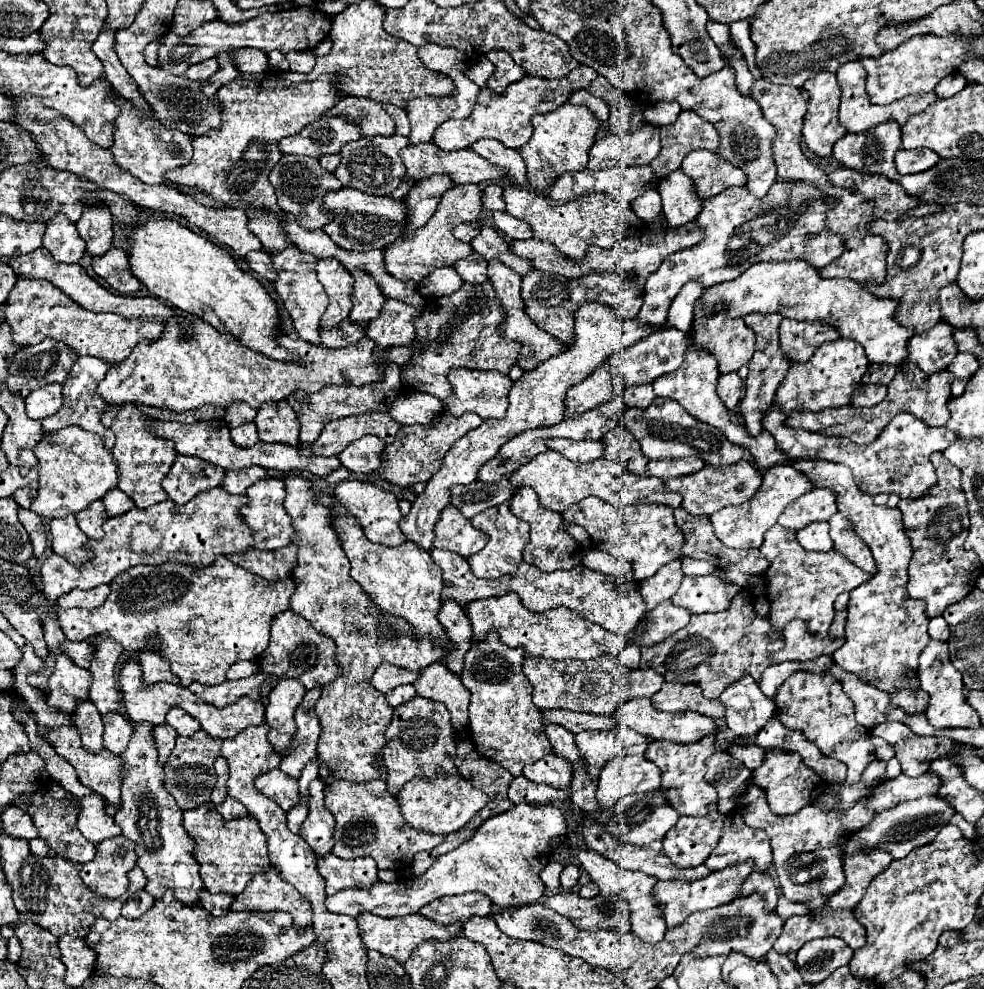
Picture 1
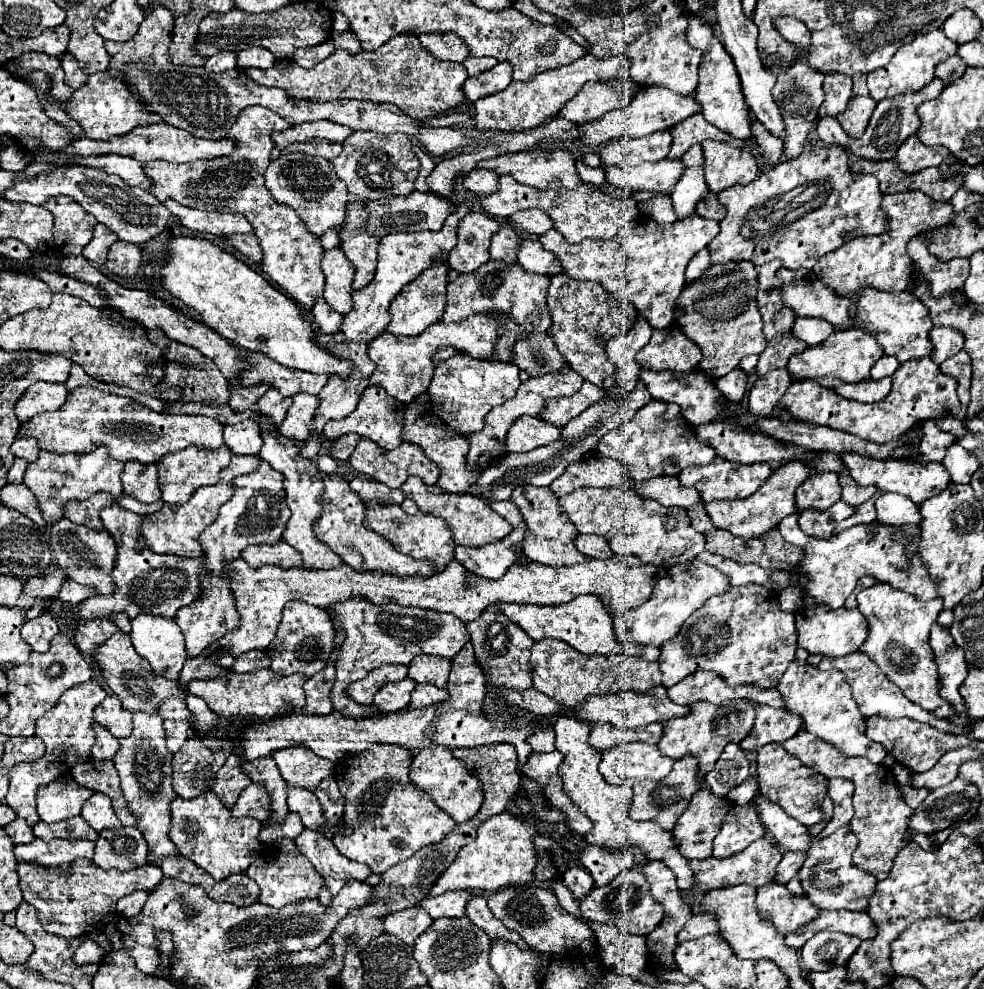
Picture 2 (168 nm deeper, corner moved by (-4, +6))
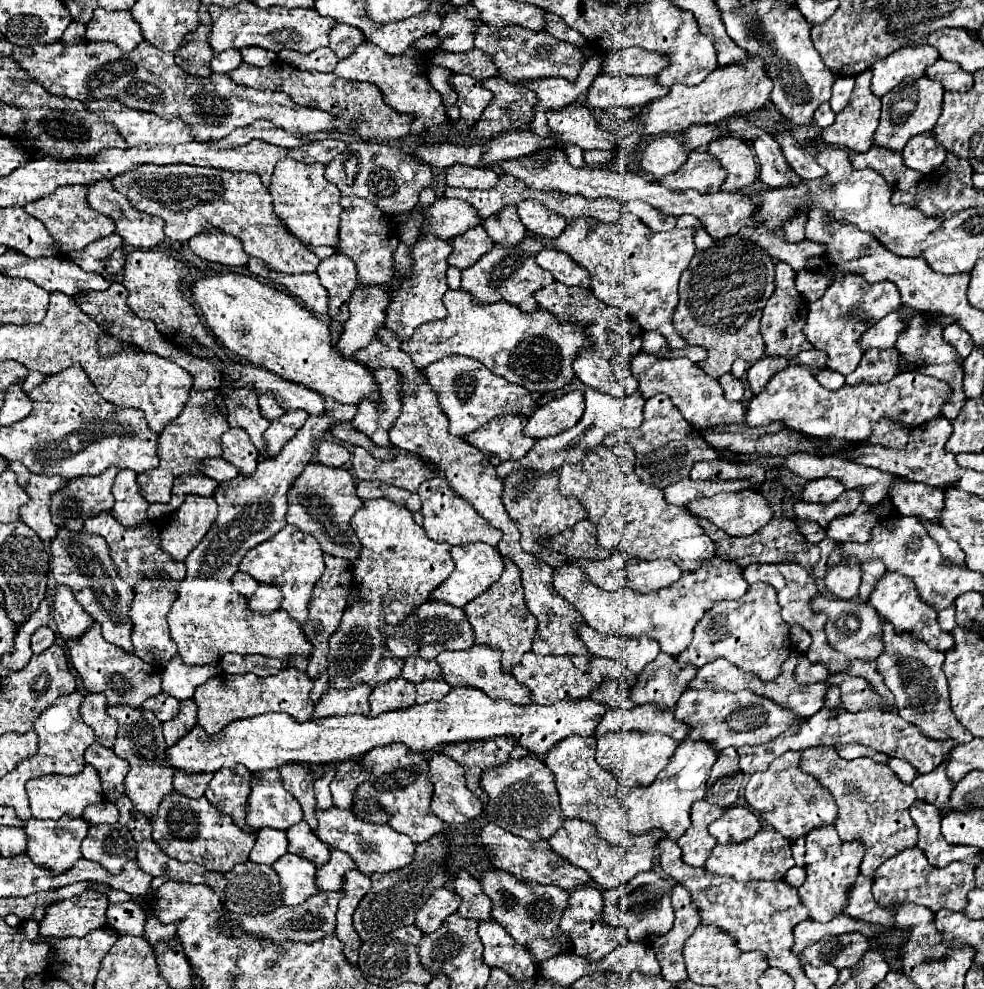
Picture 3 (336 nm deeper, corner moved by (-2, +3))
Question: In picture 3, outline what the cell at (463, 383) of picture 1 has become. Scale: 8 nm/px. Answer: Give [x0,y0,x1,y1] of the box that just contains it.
[426,356,540,436]

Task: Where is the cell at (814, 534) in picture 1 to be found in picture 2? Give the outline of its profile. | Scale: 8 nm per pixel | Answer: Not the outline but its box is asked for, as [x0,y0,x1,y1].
[800,501,856,539]

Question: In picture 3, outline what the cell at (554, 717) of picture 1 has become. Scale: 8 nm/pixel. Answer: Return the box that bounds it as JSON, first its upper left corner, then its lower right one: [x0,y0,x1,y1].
[436,644,530,704]

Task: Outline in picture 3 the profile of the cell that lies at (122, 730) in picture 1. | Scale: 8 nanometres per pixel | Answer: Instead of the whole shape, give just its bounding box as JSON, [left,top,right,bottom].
[80,694,118,748]

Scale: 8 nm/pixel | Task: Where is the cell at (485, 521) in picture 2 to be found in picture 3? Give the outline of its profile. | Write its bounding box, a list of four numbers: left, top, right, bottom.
[418,476,500,546]

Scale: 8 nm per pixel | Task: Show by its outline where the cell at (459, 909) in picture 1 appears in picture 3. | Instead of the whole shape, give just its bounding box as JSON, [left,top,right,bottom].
[416,888,460,934]

